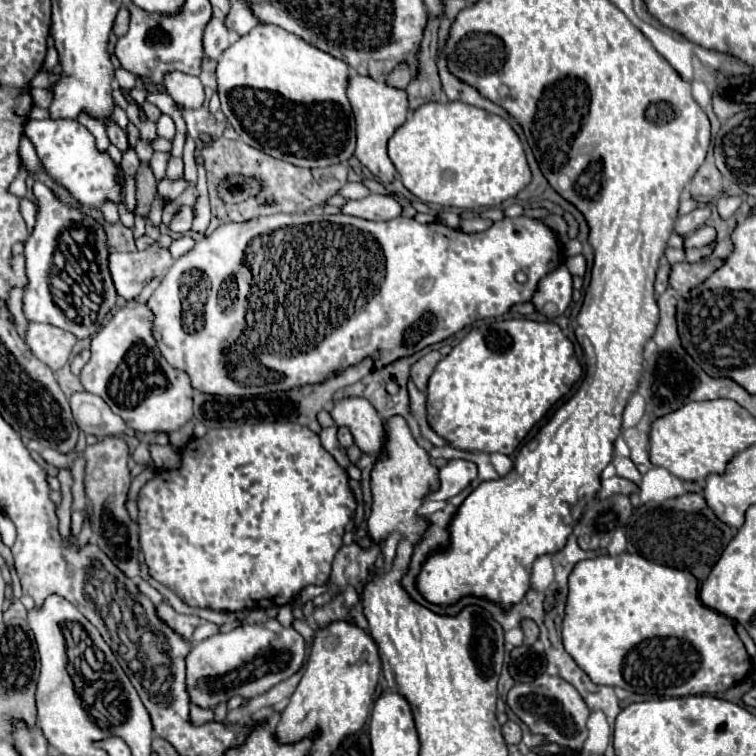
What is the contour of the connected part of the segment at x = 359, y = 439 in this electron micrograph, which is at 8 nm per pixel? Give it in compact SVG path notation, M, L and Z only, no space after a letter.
M348 396L330 408L330 416L336 422L336 426L346 426L352 436L356 446L366 452L366 454L378 454L382 440L386 438L384 430L384 420L374 414L374 408L366 398L358 396Z

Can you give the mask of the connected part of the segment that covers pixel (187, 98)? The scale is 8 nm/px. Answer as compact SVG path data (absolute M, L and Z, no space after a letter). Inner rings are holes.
M166 72L164 86L176 104L186 108L200 108L204 102L204 86L198 76L190 76L184 72Z

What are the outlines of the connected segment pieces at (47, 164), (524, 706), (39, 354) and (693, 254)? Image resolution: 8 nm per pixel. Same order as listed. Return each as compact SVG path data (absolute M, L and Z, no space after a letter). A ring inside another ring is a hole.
M70 118L30 120L26 124L26 136L34 144L36 154L48 176L64 186L80 204L102 208L104 202L124 202L124 172L110 158L108 152L100 152L96 148L96 138L86 126Z
M542 674L532 682L514 684L506 696L508 708L530 728L532 734L544 734L548 742L570 746L572 750L580 750L588 738L586 720L590 716L588 706L582 702L580 694L562 678L552 678Z
M28 322L26 344L30 346L36 358L40 358L56 372L70 360L70 352L76 344L76 336L52 324Z
M706 244L702 248L690 248L686 250L686 262L700 262L702 258L710 256L714 252L714 244Z

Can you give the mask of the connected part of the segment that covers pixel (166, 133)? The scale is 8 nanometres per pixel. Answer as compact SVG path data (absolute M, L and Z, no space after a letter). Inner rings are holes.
M162 116L160 120L158 120L158 136L162 136L162 138L166 138L166 140L172 140L174 138L174 132L176 132L176 128L174 128L174 122L172 122L172 118L170 116Z

